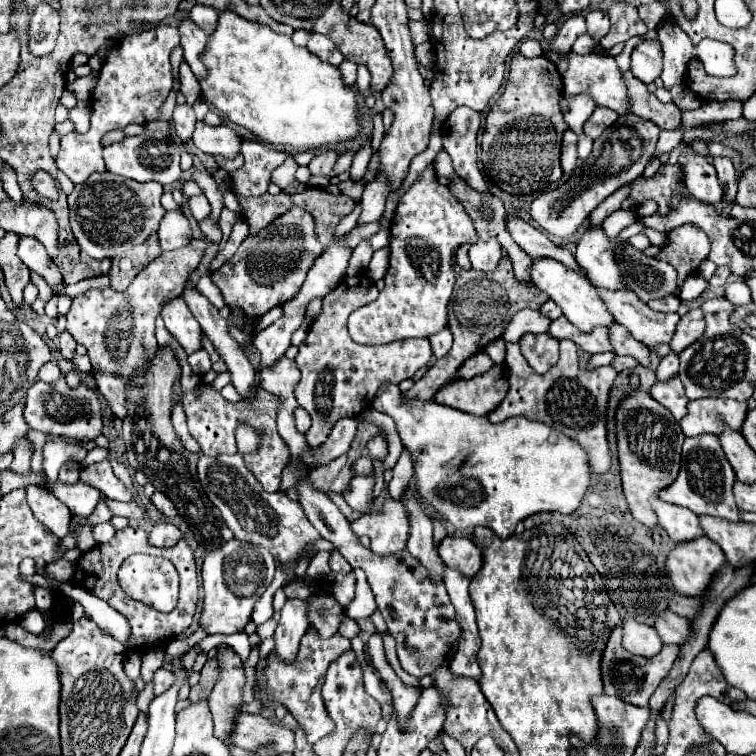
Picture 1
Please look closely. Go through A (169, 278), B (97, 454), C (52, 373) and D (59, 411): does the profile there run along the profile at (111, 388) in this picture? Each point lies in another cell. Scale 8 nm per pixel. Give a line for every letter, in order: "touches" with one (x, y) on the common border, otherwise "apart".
A: touches (111, 373)
B: apart
C: apart
D: touches (98, 393)

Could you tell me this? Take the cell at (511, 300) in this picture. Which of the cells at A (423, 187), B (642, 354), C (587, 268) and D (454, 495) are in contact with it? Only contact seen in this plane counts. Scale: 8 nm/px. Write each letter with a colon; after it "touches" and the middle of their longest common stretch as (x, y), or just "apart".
A: touches (451, 292)
B: apart
C: apart
D: touches (415, 399)

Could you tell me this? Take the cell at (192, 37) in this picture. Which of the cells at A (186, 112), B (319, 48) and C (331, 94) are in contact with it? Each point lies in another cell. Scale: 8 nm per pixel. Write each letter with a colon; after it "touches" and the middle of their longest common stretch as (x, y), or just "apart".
A: apart
B: apart
C: touches (203, 60)

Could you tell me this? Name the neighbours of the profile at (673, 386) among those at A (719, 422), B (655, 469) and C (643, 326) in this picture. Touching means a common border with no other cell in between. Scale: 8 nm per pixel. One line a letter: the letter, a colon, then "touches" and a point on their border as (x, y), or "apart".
A: touches (687, 411)
B: touches (664, 407)
C: apart

